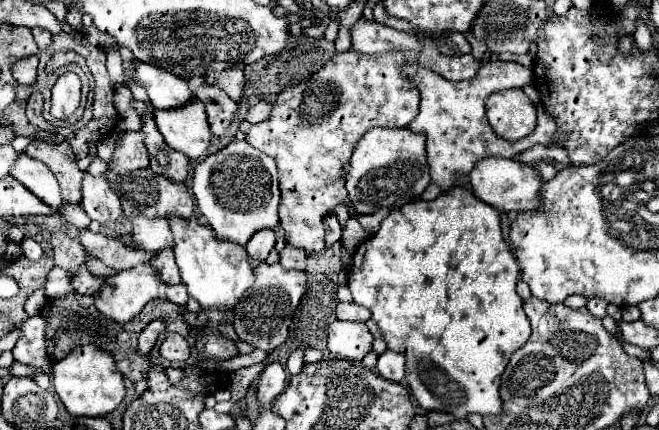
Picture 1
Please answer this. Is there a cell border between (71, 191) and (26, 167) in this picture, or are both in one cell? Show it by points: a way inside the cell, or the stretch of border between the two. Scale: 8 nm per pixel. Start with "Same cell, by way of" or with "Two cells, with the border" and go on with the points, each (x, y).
Two cells, with the border (24, 153), (26, 157), (39, 160), (39, 162), (43, 162), (44, 165), (51, 169), (51, 172), (58, 180), (64, 204)

